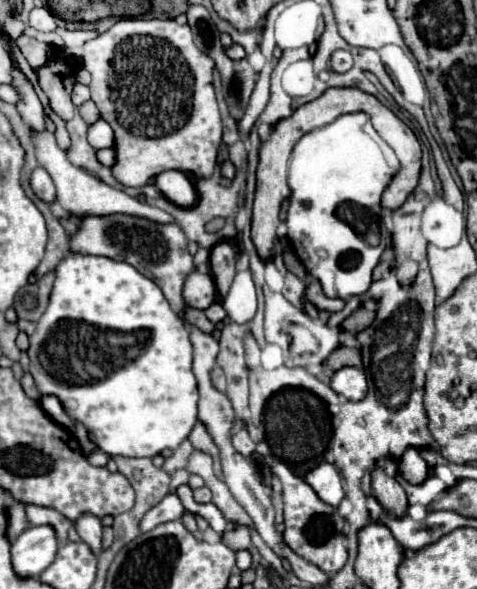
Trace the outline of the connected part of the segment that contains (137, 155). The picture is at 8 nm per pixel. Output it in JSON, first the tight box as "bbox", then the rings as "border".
{"bbox":[83,18,221,188],"border":[[[121,18],[119,22],[115,22],[107,32],[99,34],[97,38],[89,40],[83,44],[83,66],[87,68],[87,72],[91,72],[91,100],[97,104],[97,108],[101,110],[101,118],[113,128],[115,132],[115,158],[117,162],[111,166],[111,172],[115,176],[117,182],[121,182],[123,186],[135,186],[141,188],[149,182],[153,182],[153,178],[161,172],[167,170],[179,170],[185,174],[191,174],[191,178],[199,180],[199,178],[211,178],[215,168],[217,168],[217,150],[221,144],[221,116],[219,116],[219,108],[216,100],[215,90],[213,90],[213,60],[207,54],[201,54],[193,42],[193,34],[189,30],[189,26],[181,26],[175,20],[141,20],[141,18]]]}

